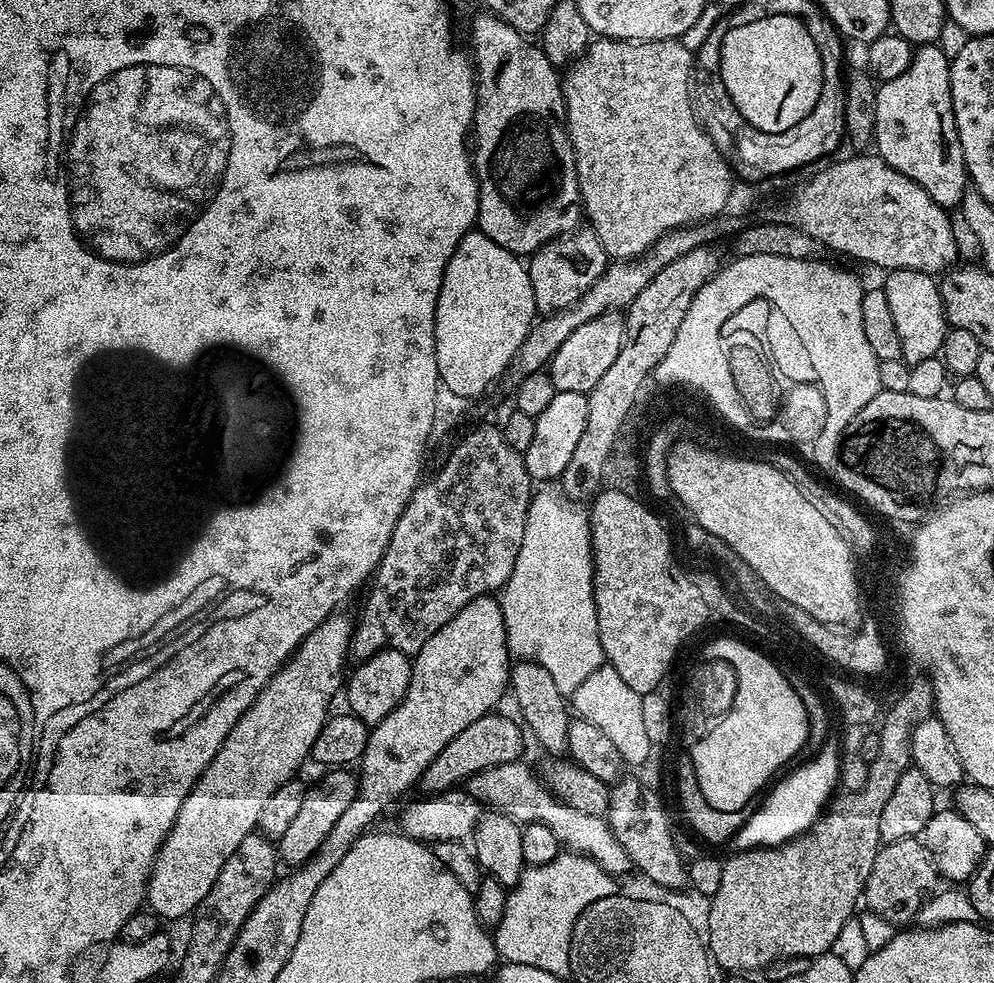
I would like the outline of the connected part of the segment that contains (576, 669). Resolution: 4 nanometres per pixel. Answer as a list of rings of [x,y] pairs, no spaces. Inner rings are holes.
[[[551,487],[544,488],[535,493],[528,507],[528,517],[526,518],[526,530],[522,530],[522,546],[518,550],[518,558],[514,562],[514,570],[510,574],[510,578],[505,582],[502,595],[499,597],[500,609],[504,615],[504,624],[506,626],[506,634],[508,635],[508,650],[513,657],[523,658],[525,661],[536,661],[544,670],[554,678],[555,685],[563,694],[570,694],[578,686],[582,686],[582,682],[586,682],[586,678],[590,678],[590,674],[594,674],[594,670],[598,670],[600,665],[605,663],[604,651],[602,650],[602,642],[598,638],[598,614],[594,606],[594,582],[592,581],[592,535],[590,534],[590,526],[588,525],[588,513],[583,503],[570,500],[567,496],[559,491],[553,490]]]

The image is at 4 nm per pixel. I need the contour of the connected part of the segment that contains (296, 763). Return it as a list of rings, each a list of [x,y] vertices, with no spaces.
[[[333,614],[325,618],[316,629],[310,633],[305,640],[296,647],[296,651],[289,656],[288,661],[280,667],[277,672],[270,678],[270,682],[260,691],[258,698],[246,710],[246,714],[242,714],[242,718],[238,718],[238,722],[230,730],[230,734],[222,742],[222,746],[218,750],[218,754],[214,754],[214,758],[210,762],[210,766],[198,778],[198,782],[190,790],[190,794],[186,794],[186,798],[182,802],[182,806],[176,815],[174,826],[170,830],[170,834],[162,842],[162,846],[156,851],[156,861],[152,863],[152,873],[148,875],[148,891],[146,893],[146,904],[151,911],[155,912],[161,921],[164,920],[180,920],[191,917],[196,907],[202,902],[202,898],[206,898],[206,894],[210,894],[210,886],[214,886],[214,882],[218,878],[218,874],[222,874],[222,866],[226,866],[226,862],[230,858],[230,854],[234,854],[234,850],[238,850],[238,846],[242,846],[242,838],[253,835],[257,831],[256,823],[262,814],[262,806],[266,806],[266,801],[270,799],[270,794],[274,794],[274,790],[278,790],[278,786],[282,786],[287,780],[293,779],[297,775],[296,772],[312,755],[312,747],[318,738],[318,734],[322,730],[322,726],[328,721],[332,704],[332,695],[336,691],[341,691],[342,676],[340,680],[340,671],[344,668],[344,663],[350,660],[350,649],[352,646],[352,633],[354,631],[353,621],[347,620],[341,614]]]

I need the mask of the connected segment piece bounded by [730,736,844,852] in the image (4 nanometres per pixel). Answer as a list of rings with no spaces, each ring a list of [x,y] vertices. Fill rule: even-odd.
[[[835,736],[829,737],[824,741],[821,748],[815,751],[816,758],[802,764],[798,769],[786,775],[772,790],[763,797],[764,802],[755,810],[749,813],[745,819],[743,827],[736,832],[734,838],[730,842],[733,851],[747,852],[752,848],[765,848],[774,845],[784,844],[788,840],[792,840],[796,836],[807,832],[813,824],[819,820],[819,816],[827,807],[829,800],[833,797],[840,781],[840,757],[843,756],[844,749]]]

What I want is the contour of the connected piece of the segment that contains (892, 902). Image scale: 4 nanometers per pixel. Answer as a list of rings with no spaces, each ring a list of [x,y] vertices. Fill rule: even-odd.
[[[911,836],[910,838],[902,838],[902,842],[890,842],[889,844],[884,844],[881,847],[880,853],[874,858],[874,867],[870,869],[870,878],[866,878],[866,886],[864,887],[864,895],[862,897],[862,904],[867,911],[873,912],[876,915],[880,915],[886,920],[886,922],[895,926],[908,926],[917,919],[920,908],[923,906],[924,902],[928,900],[930,893],[937,887],[936,880],[938,881],[938,873],[936,871],[936,864],[932,860],[932,856],[926,850],[923,839]]]

